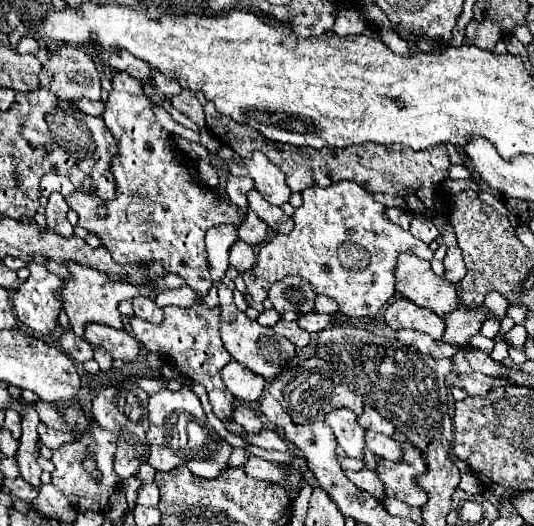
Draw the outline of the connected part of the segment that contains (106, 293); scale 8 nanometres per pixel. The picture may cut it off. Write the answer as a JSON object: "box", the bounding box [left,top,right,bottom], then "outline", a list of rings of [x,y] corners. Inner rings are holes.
{"box":[60,262,152,336],"outline":[[[66,262],[66,268],[70,272],[70,278],[64,278],[64,286],[60,290],[60,302],[62,310],[66,312],[72,332],[76,336],[82,336],[84,326],[88,322],[98,322],[98,324],[108,324],[116,330],[122,328],[122,316],[118,312],[118,302],[124,298],[140,296],[140,292],[152,292],[146,286],[134,286],[128,282],[112,282],[104,272],[88,268],[88,266],[76,266],[72,262]]]}

